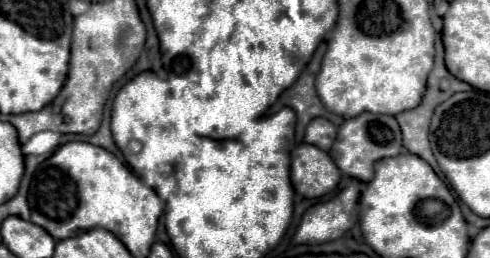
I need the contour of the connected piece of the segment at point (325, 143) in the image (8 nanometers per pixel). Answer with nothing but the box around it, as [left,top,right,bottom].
[305,117,337,151]

